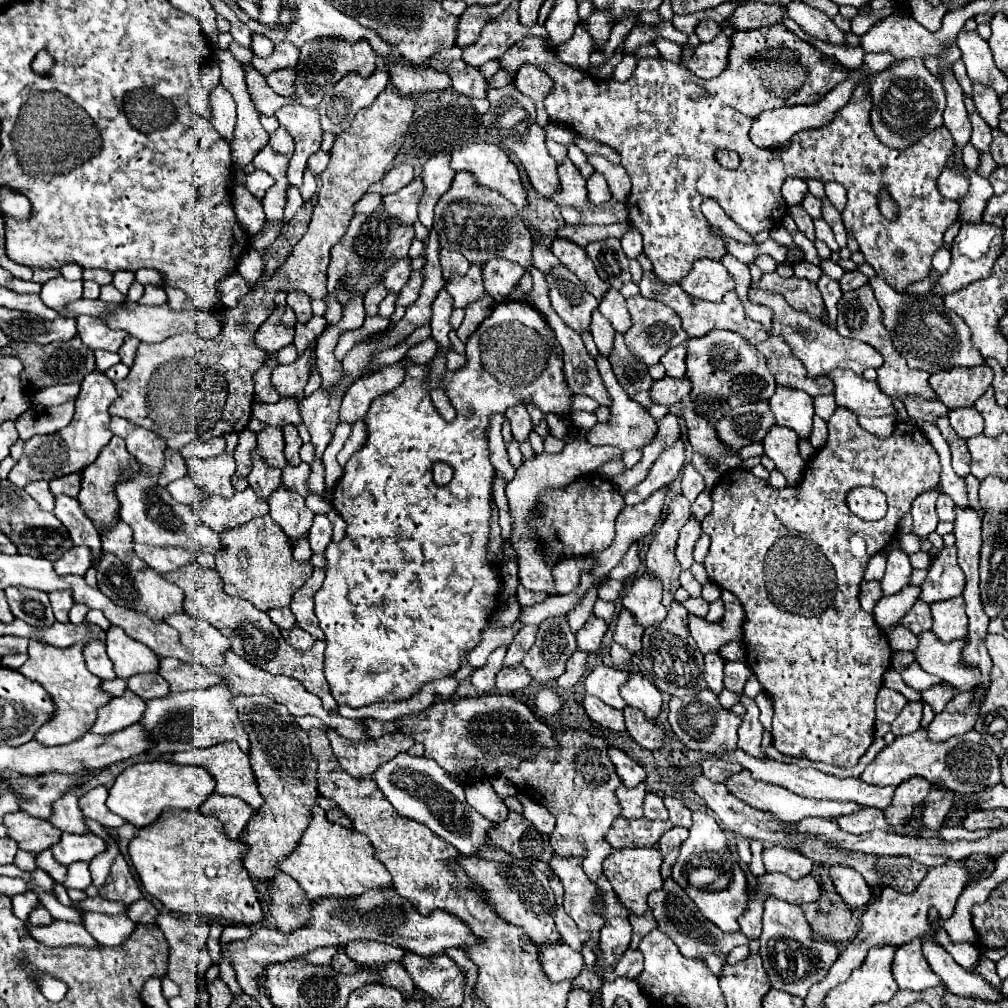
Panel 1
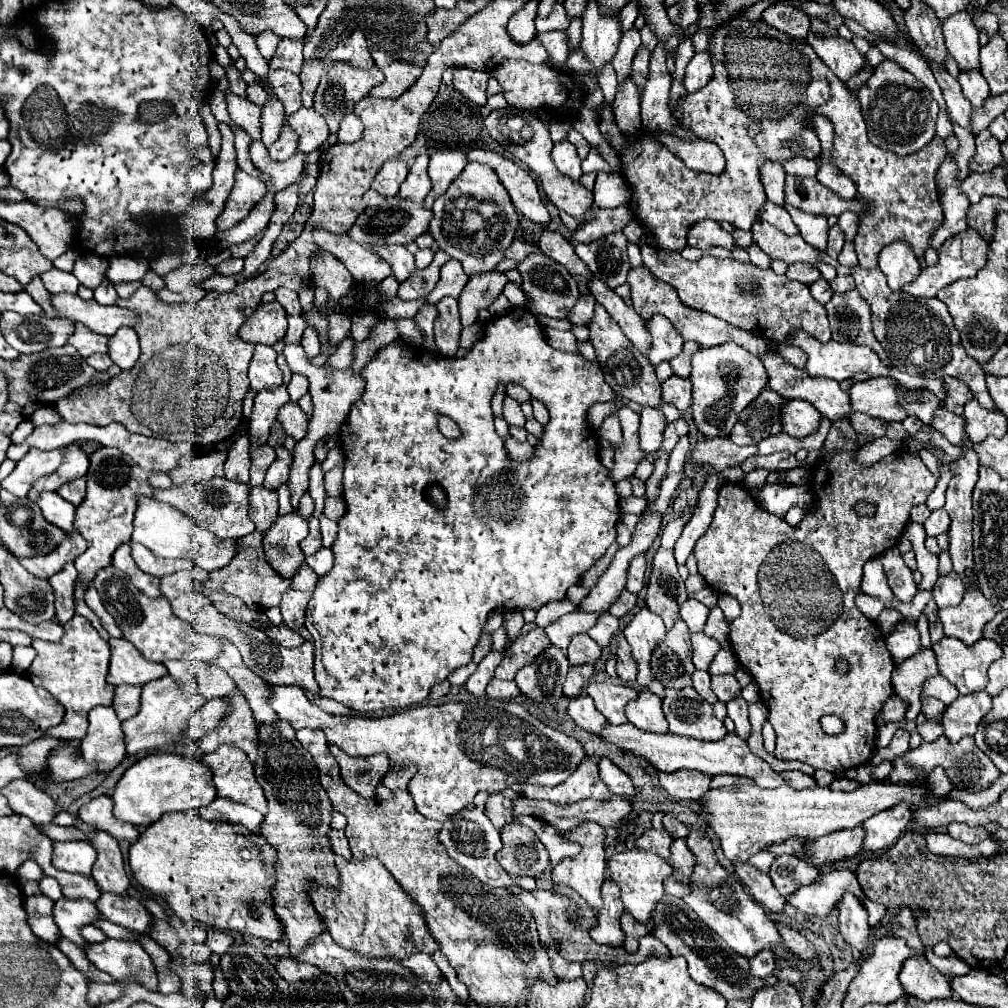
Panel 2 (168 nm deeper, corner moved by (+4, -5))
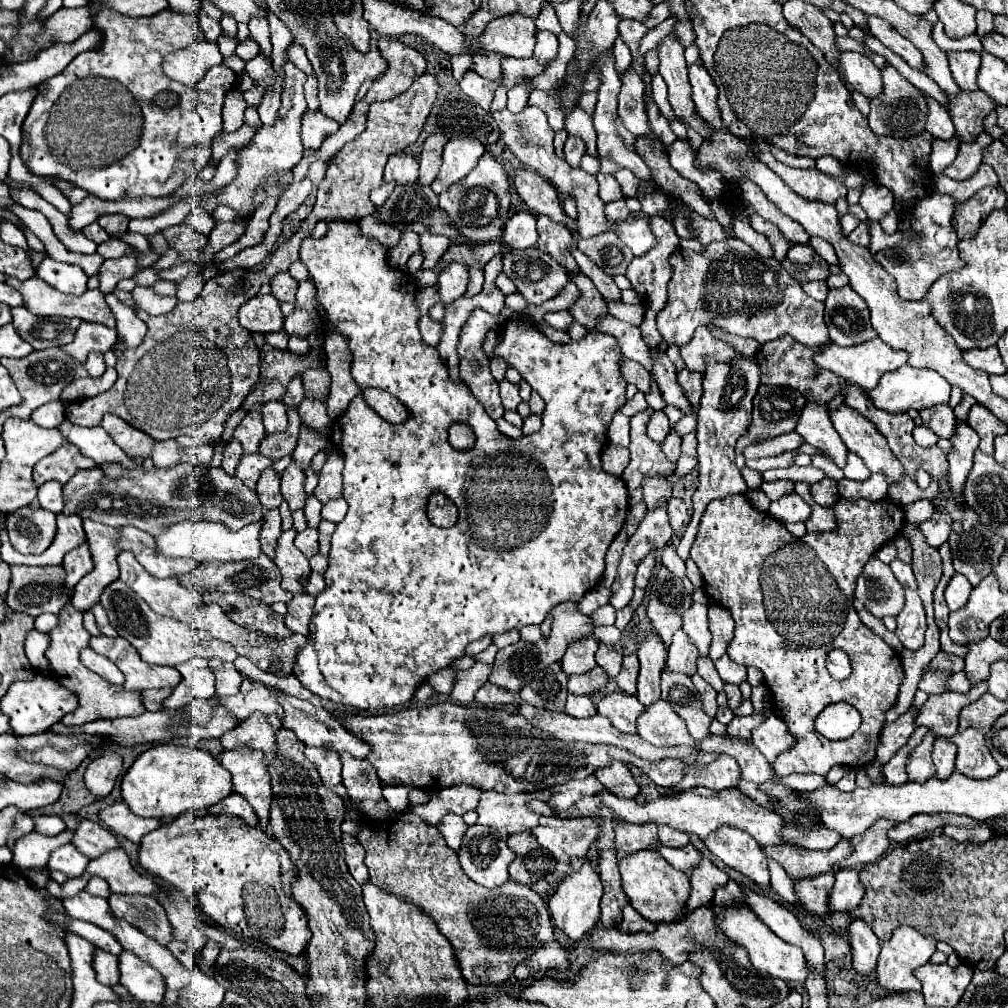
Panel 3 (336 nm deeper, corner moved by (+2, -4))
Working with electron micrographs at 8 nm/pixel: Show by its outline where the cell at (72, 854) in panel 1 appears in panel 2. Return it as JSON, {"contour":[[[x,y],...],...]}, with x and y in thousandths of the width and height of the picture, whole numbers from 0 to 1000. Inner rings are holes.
{"contour":[[[87,834],[54,836],[52,858],[60,864],[89,868],[93,854],[95,854],[95,844]]]}

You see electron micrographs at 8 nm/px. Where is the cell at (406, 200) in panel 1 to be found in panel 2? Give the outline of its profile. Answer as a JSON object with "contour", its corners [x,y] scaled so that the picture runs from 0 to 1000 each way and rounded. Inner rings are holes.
{"contour":[[[425,154],[413,156],[411,164],[407,166],[405,176],[401,178],[401,182],[397,186],[395,195],[407,197],[407,199],[413,199],[413,201],[419,201],[423,197],[425,189],[429,188],[427,176],[425,176],[425,158],[427,158]]]}

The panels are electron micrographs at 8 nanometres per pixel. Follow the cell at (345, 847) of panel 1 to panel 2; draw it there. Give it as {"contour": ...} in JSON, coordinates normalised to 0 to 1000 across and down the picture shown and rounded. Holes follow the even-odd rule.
{"contour":[[[333,848],[333,862],[337,864],[337,880],[321,882],[312,878],[308,882],[313,904],[321,910],[329,932],[351,945],[381,951],[401,951],[407,945],[431,947],[437,938],[427,930],[417,898],[391,874],[387,864],[371,850],[361,854],[343,854]]]}

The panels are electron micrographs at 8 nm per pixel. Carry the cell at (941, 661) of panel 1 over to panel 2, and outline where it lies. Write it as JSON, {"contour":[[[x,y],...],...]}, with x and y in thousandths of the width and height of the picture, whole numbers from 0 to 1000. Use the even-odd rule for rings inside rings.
{"contour":[[[937,632],[925,640],[925,646],[931,652],[933,668],[948,680],[952,689],[974,686],[978,682],[978,664],[994,652],[994,642],[984,634],[956,640],[950,634]]]}

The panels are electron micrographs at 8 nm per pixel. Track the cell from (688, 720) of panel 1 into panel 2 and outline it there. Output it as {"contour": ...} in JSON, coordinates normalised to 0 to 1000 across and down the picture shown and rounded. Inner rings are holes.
{"contour":[[[661,682],[657,703],[665,717],[665,725],[671,729],[696,735],[712,735],[720,729],[716,715],[712,715],[706,707],[706,699],[700,697],[687,682]]]}

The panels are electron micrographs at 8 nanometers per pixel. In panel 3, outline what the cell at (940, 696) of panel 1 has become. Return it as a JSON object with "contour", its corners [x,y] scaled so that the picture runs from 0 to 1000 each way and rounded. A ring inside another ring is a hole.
{"contour":[[[921,726],[913,740],[905,744],[899,756],[899,766],[903,776],[919,776],[927,770],[927,756],[925,756],[925,740],[927,740],[929,728]]]}

